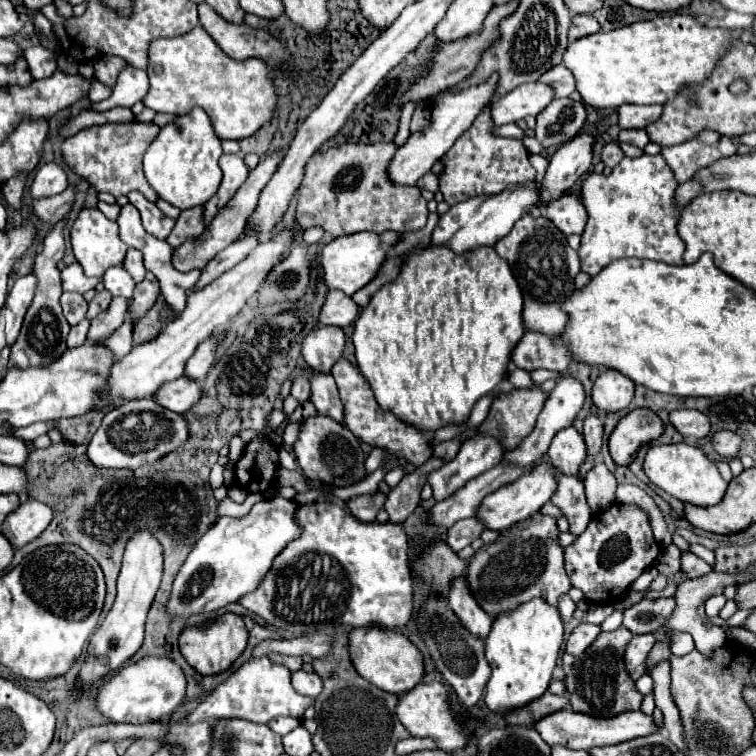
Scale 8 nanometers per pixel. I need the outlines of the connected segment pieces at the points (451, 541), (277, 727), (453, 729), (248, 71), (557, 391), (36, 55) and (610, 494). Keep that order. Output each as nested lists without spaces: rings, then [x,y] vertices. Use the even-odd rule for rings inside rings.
[[[460,519],[456,525],[448,529],[446,543],[450,545],[452,551],[458,553],[460,549],[468,547],[474,539],[478,539],[480,533],[482,533],[482,525],[476,519]],[[470,533],[472,533],[472,539],[470,539]]]
[[[278,717],[278,719],[270,721],[268,725],[270,725],[270,729],[272,729],[274,733],[278,733],[278,735],[284,737],[288,731],[296,729],[296,727],[300,725],[300,721],[298,721],[298,719],[292,719],[292,717]]]
[[[440,681],[418,683],[414,689],[402,693],[398,697],[396,715],[398,715],[400,723],[410,731],[410,735],[414,735],[414,737],[434,737],[438,741],[438,747],[444,749],[444,751],[462,749],[464,743],[466,743],[466,737],[460,733],[458,723],[454,721],[454,715],[450,713],[446,687]]]
[[[200,25],[186,35],[152,41],[150,43],[150,65],[146,71],[150,77],[150,91],[144,97],[146,107],[154,111],[172,113],[172,115],[186,115],[194,107],[202,107],[212,119],[214,131],[220,139],[240,141],[240,139],[254,135],[258,129],[270,123],[276,111],[276,105],[278,105],[278,91],[276,91],[274,81],[270,79],[270,67],[262,59],[236,61],[228,57]]]
[[[570,375],[562,377],[562,379],[556,383],[556,387],[552,389],[552,393],[548,395],[548,399],[546,399],[546,403],[544,403],[544,409],[542,409],[540,415],[538,415],[538,423],[536,423],[534,431],[526,437],[526,441],[520,443],[520,447],[508,451],[508,453],[504,455],[504,459],[506,459],[506,461],[514,461],[514,463],[518,463],[518,465],[532,465],[534,461],[538,461],[538,457],[542,457],[542,455],[548,451],[550,441],[554,439],[554,435],[556,435],[560,429],[566,429],[566,427],[572,425],[574,417],[578,415],[578,411],[580,411],[582,405],[584,405],[584,399],[586,399],[584,385],[582,385],[576,377],[570,377]]]
[[[42,45],[26,49],[24,55],[26,55],[28,67],[30,67],[30,73],[32,73],[34,79],[46,79],[46,77],[50,77],[58,69],[54,53],[50,49],[42,47]]]
[[[598,459],[594,463],[594,469],[586,473],[584,487],[586,487],[586,497],[588,497],[592,513],[602,513],[602,509],[608,509],[610,505],[616,503],[618,483],[614,475],[606,469],[602,459]]]

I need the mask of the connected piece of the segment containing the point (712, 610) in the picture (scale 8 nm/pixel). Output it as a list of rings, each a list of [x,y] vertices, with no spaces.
[[[714,595],[714,597],[710,597],[710,599],[706,601],[706,615],[708,615],[708,617],[718,617],[720,609],[724,607],[724,603],[726,603],[726,597],[724,597],[724,595]]]

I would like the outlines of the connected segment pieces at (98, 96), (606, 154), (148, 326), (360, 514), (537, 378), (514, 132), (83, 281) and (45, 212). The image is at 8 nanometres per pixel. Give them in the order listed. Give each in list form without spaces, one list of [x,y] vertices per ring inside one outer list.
[[[96,83],[96,85],[92,85],[92,89],[90,89],[90,99],[94,101],[94,103],[98,103],[98,101],[104,101],[106,97],[110,97],[110,87],[106,87],[106,85],[102,85],[102,83]]]
[[[616,141],[604,145],[604,149],[602,149],[602,163],[604,163],[604,165],[616,167],[622,157],[624,157],[624,153],[622,153],[622,149],[620,149],[620,145],[618,145]]]
[[[158,295],[154,307],[146,313],[146,317],[140,317],[138,321],[134,321],[134,329],[132,329],[132,339],[134,339],[134,345],[138,343],[146,343],[146,341],[152,341],[154,337],[158,337],[158,333],[164,329],[164,317],[162,317],[162,311],[166,309],[166,299],[162,295]]]
[[[381,493],[362,494],[358,497],[352,497],[348,503],[348,509],[352,511],[352,515],[364,523],[370,523],[374,521],[380,509],[383,508],[386,496]]]
[[[536,369],[536,371],[532,371],[530,375],[532,375],[532,379],[534,379],[536,385],[542,385],[546,379],[554,379],[554,381],[560,379],[562,373],[554,373],[554,371],[548,371],[548,369]]]
[[[510,123],[510,125],[502,125],[494,131],[496,135],[502,135],[502,137],[516,137],[516,139],[524,139],[524,129],[520,129],[516,123]]]
[[[72,263],[62,271],[62,289],[70,293],[86,293],[100,283],[98,277],[86,277],[80,263]]]
[[[68,185],[66,191],[58,193],[54,197],[36,199],[34,201],[34,211],[42,221],[46,221],[48,225],[54,225],[54,223],[62,221],[70,213],[74,201],[76,201],[76,187]]]

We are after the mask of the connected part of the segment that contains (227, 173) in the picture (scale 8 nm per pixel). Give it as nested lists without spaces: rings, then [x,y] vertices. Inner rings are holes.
[[[222,155],[220,169],[224,173],[224,179],[218,193],[204,205],[204,213],[202,213],[204,225],[208,225],[216,217],[216,213],[230,201],[230,197],[234,197],[238,187],[248,177],[248,167],[240,155]]]

